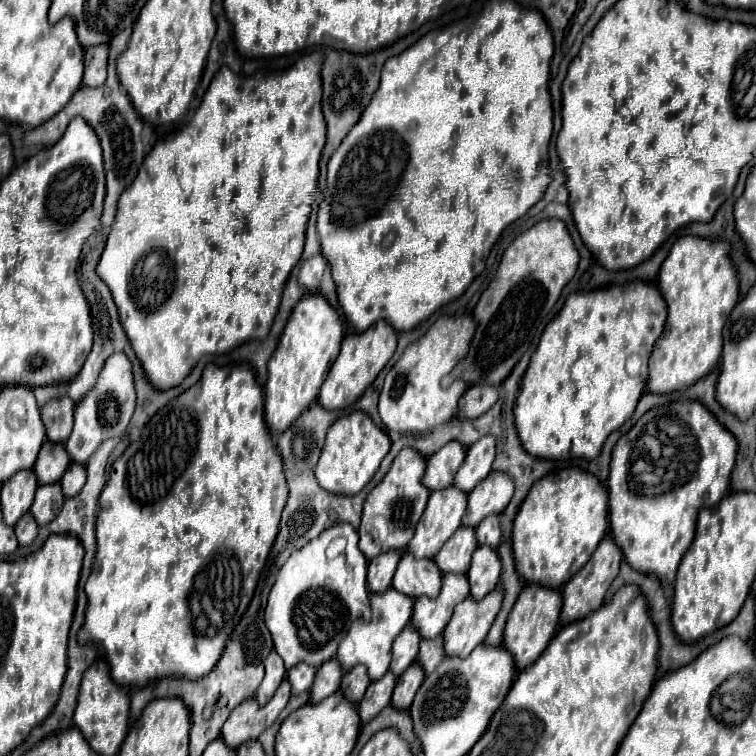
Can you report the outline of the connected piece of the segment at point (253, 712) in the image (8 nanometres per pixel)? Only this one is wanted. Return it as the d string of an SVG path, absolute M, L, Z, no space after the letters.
M283 680L267 706L259 706L255 698L235 706L221 732L221 738L225 740L225 744L229 744L231 748L237 748L245 740L259 738L259 734L277 720L289 696L291 696L291 686L287 680Z

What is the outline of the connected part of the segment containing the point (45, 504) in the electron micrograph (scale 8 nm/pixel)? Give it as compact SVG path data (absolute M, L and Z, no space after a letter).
M59 484L39 486L35 492L33 506L31 506L31 514L35 516L35 522L39 526L43 526L43 524L49 524L51 520L55 520L63 502L65 502L65 496L63 496Z

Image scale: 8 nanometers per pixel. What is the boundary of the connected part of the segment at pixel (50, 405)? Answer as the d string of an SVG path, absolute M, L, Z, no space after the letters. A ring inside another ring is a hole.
M65 396L59 400L49 400L41 408L41 420L47 430L47 438L51 442L65 442L73 428L73 410L75 402Z

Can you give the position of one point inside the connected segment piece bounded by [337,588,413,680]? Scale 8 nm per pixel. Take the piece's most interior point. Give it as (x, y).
(369, 643)

